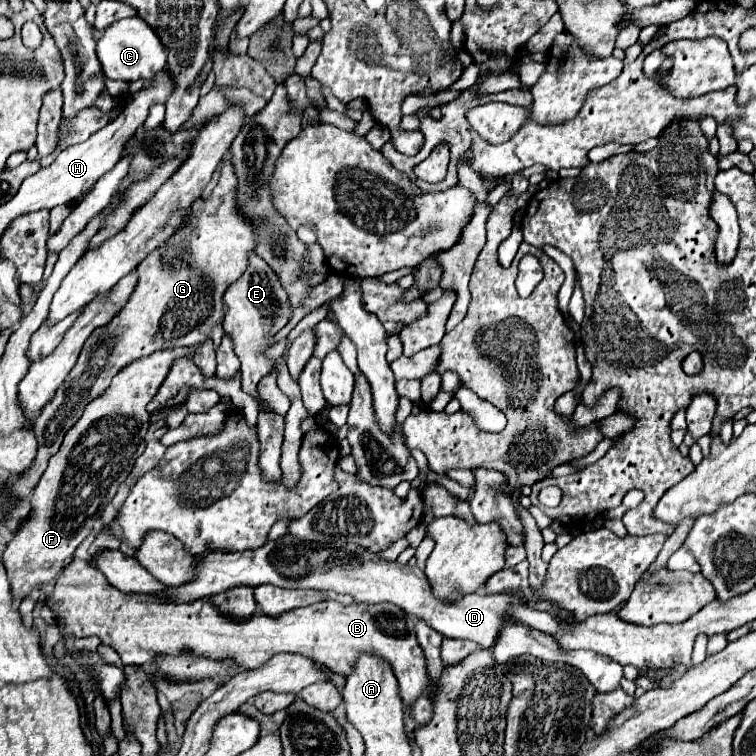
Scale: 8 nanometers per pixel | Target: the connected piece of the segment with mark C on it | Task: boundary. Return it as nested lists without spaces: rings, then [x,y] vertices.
[[[139,16],[111,24],[111,28],[107,28],[97,40],[97,56],[103,64],[105,76],[123,82],[149,80],[155,76],[155,72],[159,72],[167,64],[167,48],[163,46],[161,38],[155,34],[155,30]]]

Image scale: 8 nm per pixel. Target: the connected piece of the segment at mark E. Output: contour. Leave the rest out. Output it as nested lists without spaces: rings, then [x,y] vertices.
[[[257,254],[249,256],[249,266],[239,280],[229,284],[223,294],[223,328],[233,336],[235,352],[241,360],[242,390],[257,398],[255,386],[257,382],[271,372],[273,364],[263,356],[263,350],[273,344],[273,336],[287,324],[291,318],[291,310],[287,308],[287,294],[283,292],[275,272],[271,272],[269,264],[263,262]]]

